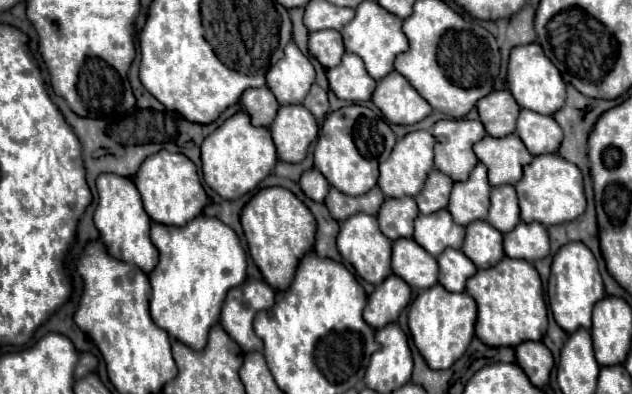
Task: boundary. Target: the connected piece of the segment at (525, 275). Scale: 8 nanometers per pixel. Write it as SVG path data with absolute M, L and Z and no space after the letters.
M503 258L499 264L487 268L487 270L477 270L475 276L467 280L467 294L471 294L477 302L477 324L475 324L475 334L481 338L483 344L487 346L517 346L519 342L525 340L541 340L547 330L547 304L543 298L543 284L533 268L531 262L519 262L513 258Z

